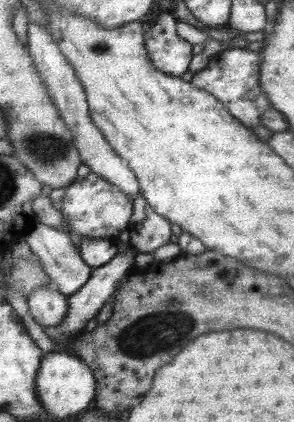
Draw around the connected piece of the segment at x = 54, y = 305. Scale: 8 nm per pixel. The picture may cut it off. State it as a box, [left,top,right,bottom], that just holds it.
[26,285,67,327]

